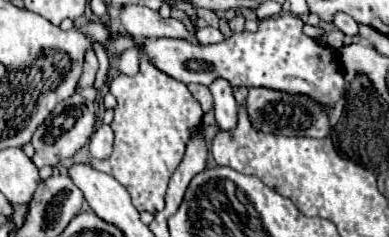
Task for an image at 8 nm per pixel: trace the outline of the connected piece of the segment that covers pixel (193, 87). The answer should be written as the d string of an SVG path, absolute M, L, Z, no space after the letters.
M191 83L191 85L187 85L189 87L189 91L191 91L191 95L201 103L201 109L203 109L203 113L207 113L209 109L213 109L213 97L211 97L211 91L209 91L209 87L205 87L205 85L199 85L199 83Z

